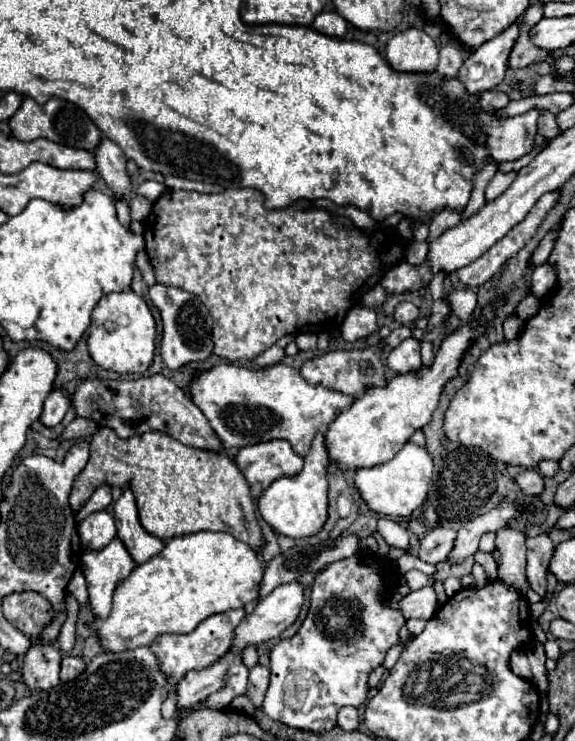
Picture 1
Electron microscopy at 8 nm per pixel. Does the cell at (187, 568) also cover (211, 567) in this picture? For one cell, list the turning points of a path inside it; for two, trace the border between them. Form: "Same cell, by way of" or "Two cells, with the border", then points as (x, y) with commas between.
Same cell, by way of (199, 563)

